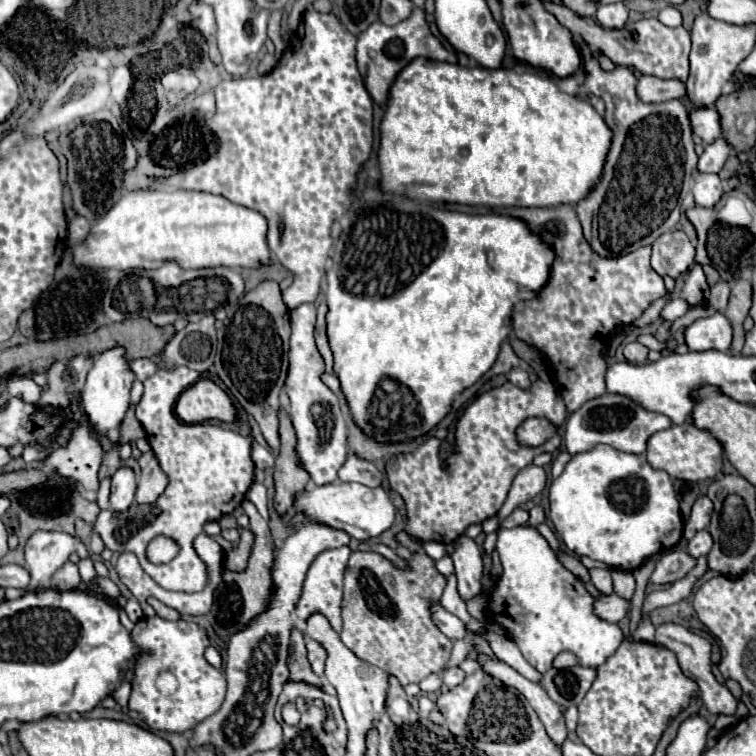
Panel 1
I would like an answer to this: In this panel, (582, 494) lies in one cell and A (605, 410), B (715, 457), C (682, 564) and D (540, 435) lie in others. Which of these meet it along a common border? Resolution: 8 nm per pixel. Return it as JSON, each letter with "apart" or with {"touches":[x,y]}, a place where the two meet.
{"A":{"touches":[612,447]},"B":{"touches":[658,468]},"C":{"touches":[669,549]},"D":"apart"}

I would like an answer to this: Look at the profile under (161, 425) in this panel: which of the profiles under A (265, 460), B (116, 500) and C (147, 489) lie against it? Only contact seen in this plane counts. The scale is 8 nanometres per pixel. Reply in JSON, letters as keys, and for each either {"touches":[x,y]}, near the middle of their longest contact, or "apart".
{"A":{"touches":[250,455]},"B":{"touches":[123,511]},"C":{"touches":[164,488]}}

